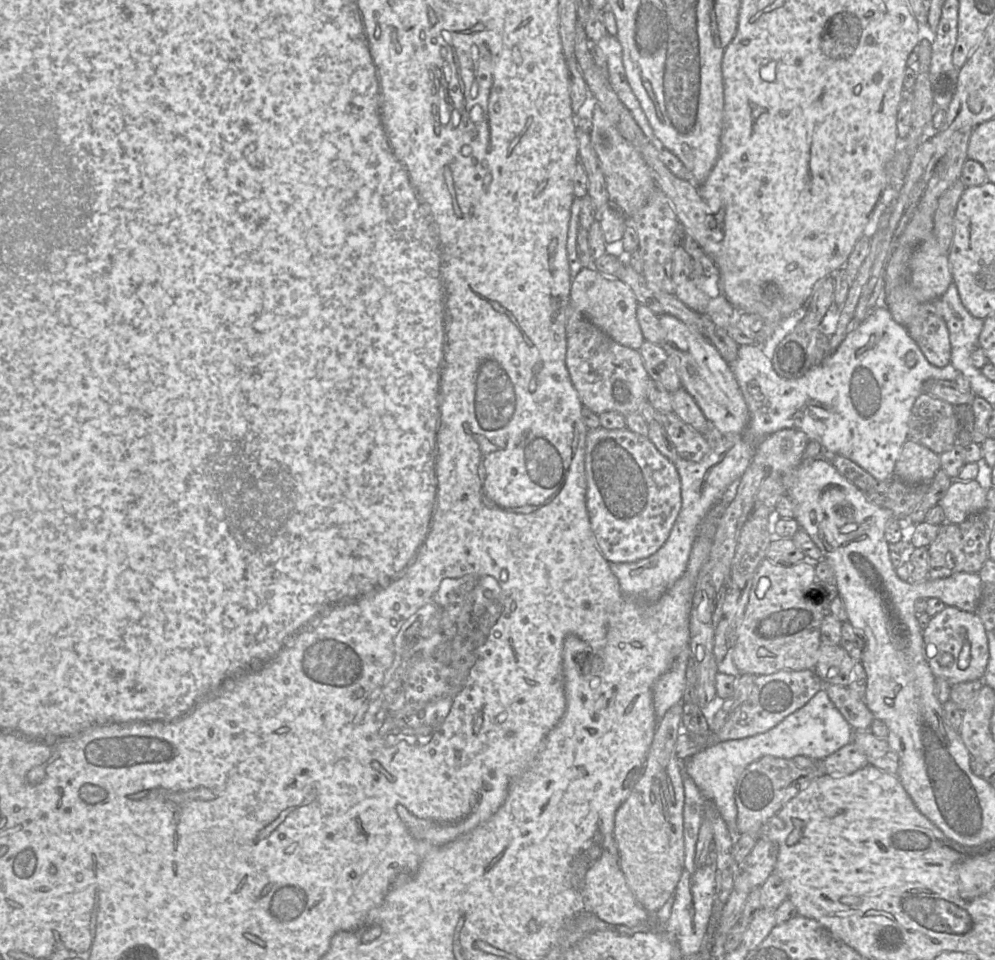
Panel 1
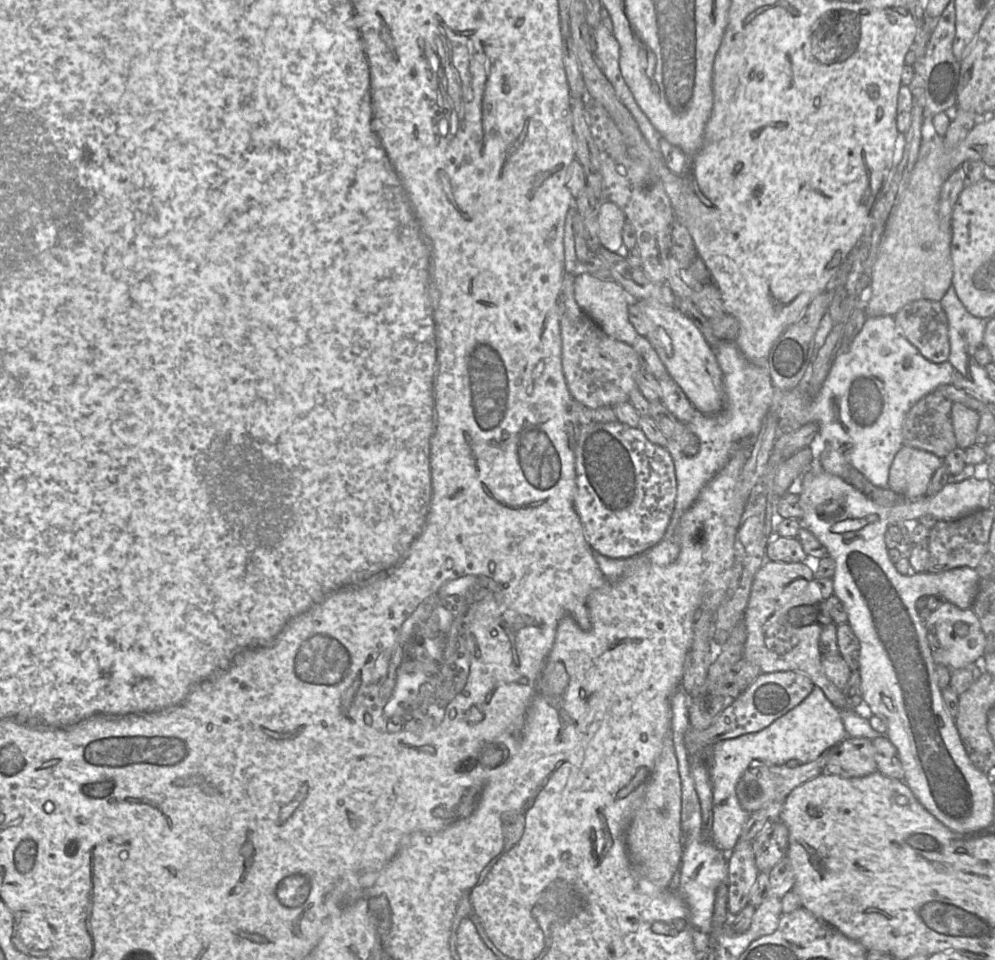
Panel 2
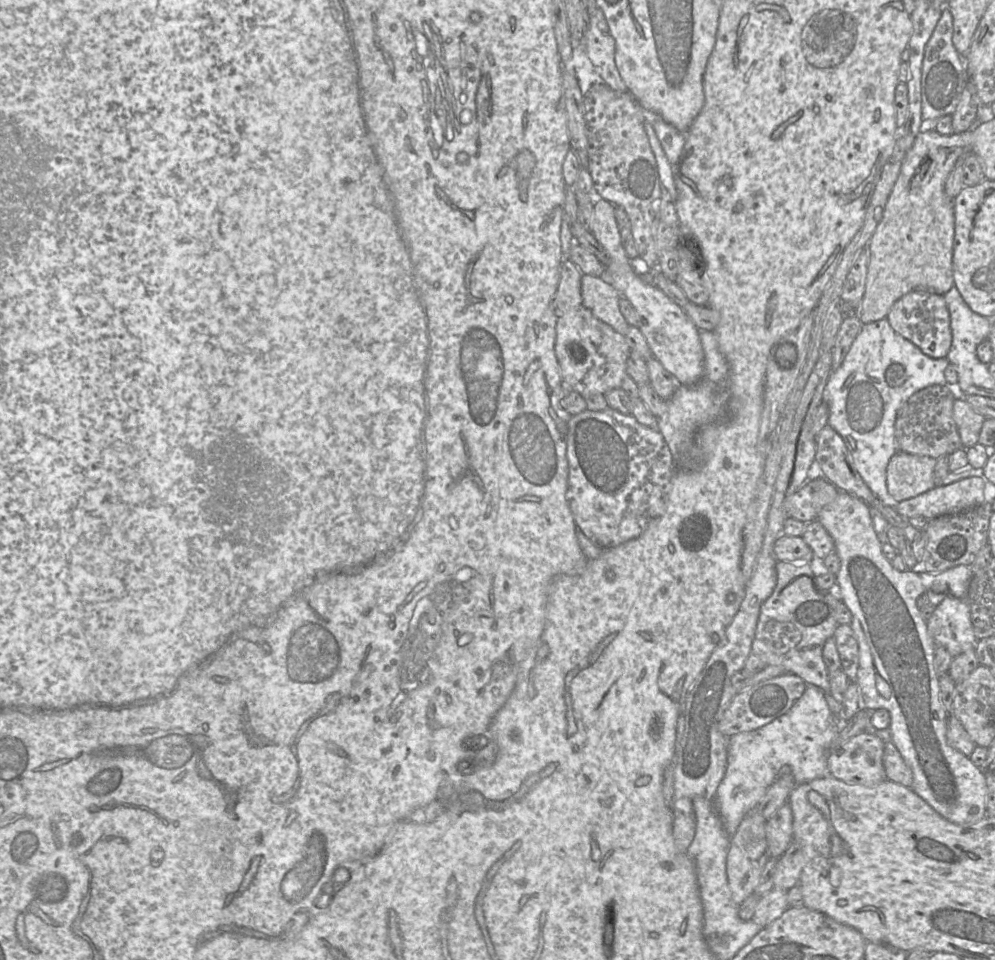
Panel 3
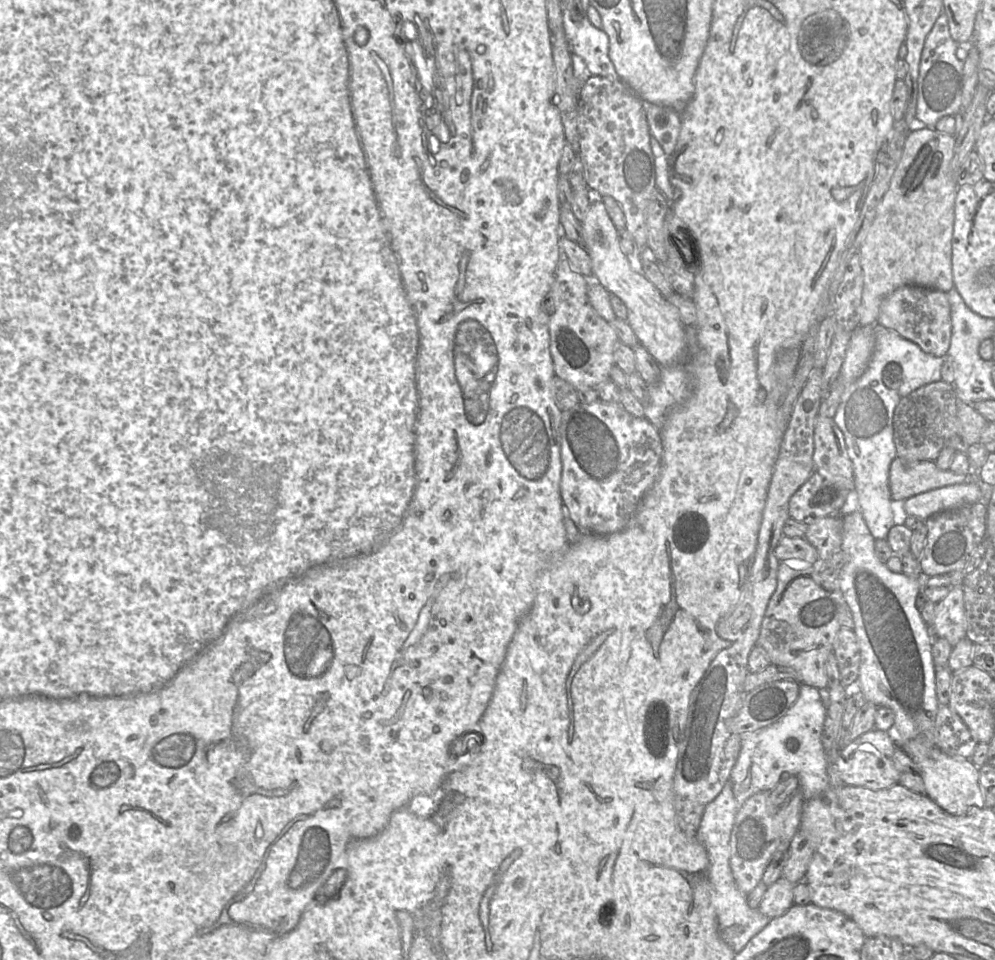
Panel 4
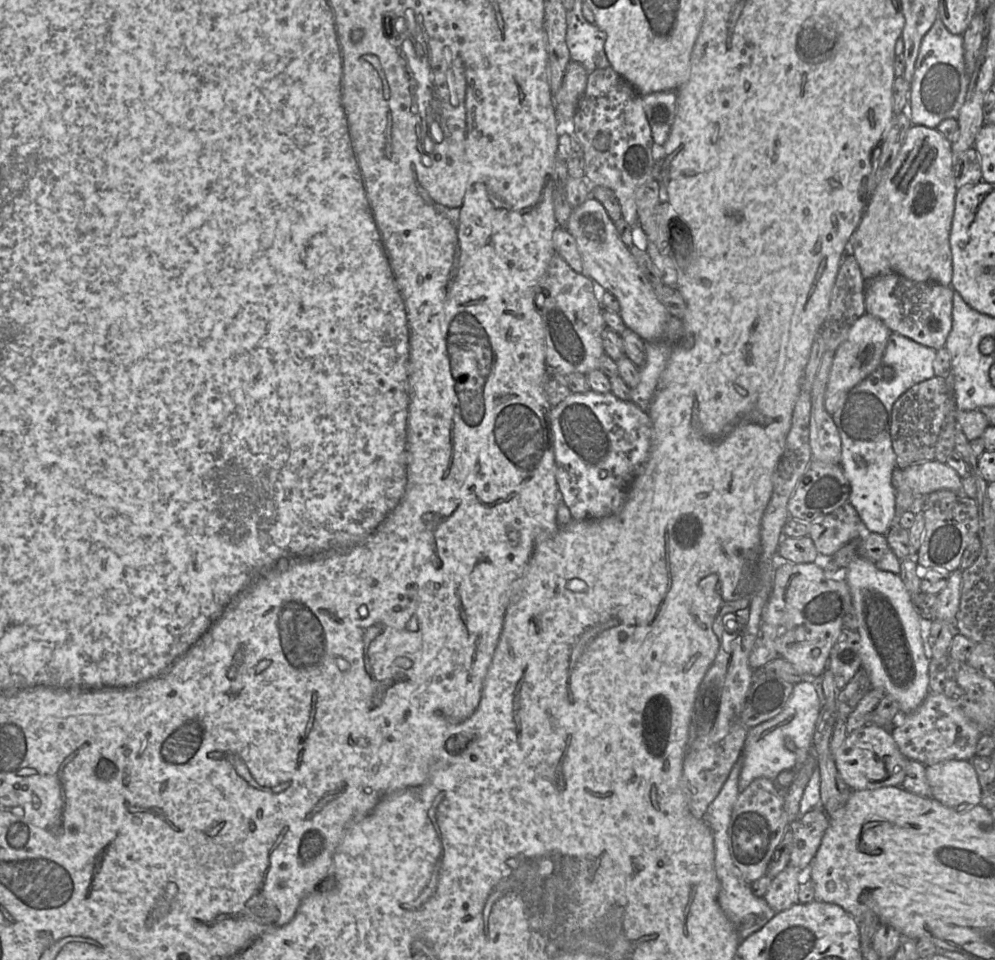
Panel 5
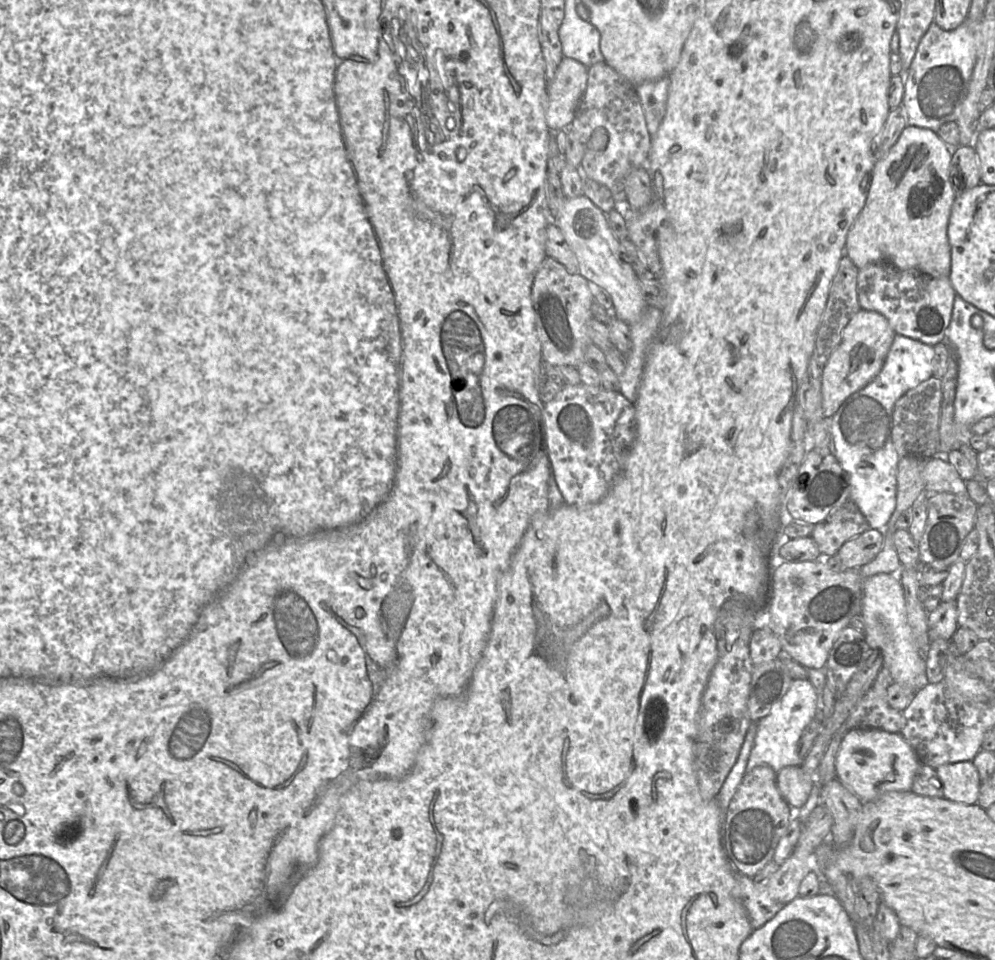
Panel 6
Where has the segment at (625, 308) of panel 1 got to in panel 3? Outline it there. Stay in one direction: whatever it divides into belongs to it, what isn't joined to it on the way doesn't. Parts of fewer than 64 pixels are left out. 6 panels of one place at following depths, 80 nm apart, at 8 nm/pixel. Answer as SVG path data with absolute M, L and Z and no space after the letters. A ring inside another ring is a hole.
M582 275L581 297L584 306L600 321L612 327L616 332L625 335L628 323L619 309L620 294L601 277Z

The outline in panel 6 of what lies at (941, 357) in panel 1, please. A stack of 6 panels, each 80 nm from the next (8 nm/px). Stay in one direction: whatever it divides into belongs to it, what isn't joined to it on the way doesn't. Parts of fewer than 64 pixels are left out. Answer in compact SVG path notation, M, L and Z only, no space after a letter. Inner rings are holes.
M888 262L871 263L859 269L857 293L861 309L882 314L896 334L930 346L946 340L956 295L949 277L900 270Z

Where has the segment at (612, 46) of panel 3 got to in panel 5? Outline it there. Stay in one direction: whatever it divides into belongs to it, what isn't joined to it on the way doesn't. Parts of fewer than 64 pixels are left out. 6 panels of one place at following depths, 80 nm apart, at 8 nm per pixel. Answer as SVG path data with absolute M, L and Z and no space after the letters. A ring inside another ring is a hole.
M575 1L571 10L567 14L566 42L572 61L579 62L587 71L593 72L597 69L611 67L605 54L606 34L596 25L590 24L583 16L580 1Z

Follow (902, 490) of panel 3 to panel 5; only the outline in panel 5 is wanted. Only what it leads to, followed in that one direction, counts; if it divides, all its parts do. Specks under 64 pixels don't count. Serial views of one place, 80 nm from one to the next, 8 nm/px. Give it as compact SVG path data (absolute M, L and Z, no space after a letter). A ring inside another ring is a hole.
M936 459L915 463L904 469L896 467L892 474L896 491L911 490L915 496L927 496L939 490L962 493L962 478L946 463Z

